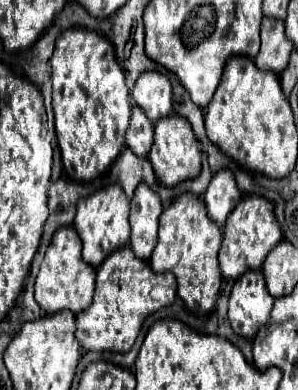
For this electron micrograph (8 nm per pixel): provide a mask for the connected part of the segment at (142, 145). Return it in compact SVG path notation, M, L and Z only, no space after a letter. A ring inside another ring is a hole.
M134 107L130 127L126 133L126 147L132 149L136 155L146 157L148 149L152 147L152 135L154 135L154 123L144 115L140 107Z

